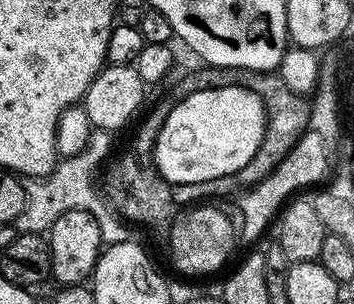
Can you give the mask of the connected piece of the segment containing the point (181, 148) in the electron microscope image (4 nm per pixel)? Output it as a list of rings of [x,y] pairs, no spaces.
[[[217,87],[195,92],[167,116],[154,146],[154,167],[170,184],[195,184],[239,172],[255,156],[266,121],[265,105],[253,90]]]

